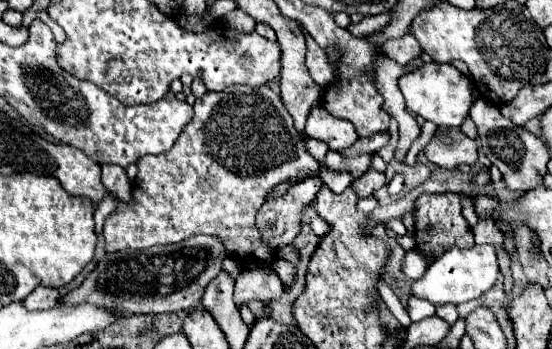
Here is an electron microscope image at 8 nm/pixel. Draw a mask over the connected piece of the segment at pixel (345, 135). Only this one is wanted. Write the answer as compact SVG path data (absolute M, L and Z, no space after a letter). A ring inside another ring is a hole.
M315 106L307 118L305 134L325 142L331 150L345 150L353 146L359 138L355 128L347 120L339 120L331 116L323 106Z

